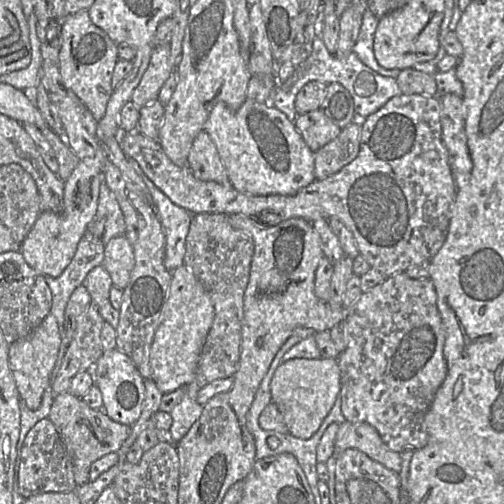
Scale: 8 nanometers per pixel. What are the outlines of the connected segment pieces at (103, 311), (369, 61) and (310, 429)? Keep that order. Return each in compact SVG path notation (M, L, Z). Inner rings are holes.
M103 266L94 267L82 284L89 292L92 303L96 305L104 321L116 328L119 322L119 310L112 306L109 299L113 283L106 269Z
M367 9L363 15L360 33L353 47L353 52L356 53L360 60L372 70L383 76L397 79L401 70L383 68L378 63L374 54L374 37L378 22L379 19Z
M293 358L276 369L271 383L271 401L283 416L288 433L301 439L311 437L333 407L341 388L337 359Z

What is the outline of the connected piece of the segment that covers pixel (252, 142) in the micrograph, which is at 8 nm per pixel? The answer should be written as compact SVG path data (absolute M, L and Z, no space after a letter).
M246 100L237 111L217 103L203 126L215 143L229 181L238 192L248 195L296 194L316 181L314 153L307 146L294 122L271 104Z

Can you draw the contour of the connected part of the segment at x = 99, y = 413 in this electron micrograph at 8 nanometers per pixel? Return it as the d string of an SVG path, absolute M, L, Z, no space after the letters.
M70 392L54 397L48 417L56 427L72 459L77 486L82 486L90 481L91 464L111 452L117 452L131 431L131 426L115 422L103 409L92 409L82 398Z

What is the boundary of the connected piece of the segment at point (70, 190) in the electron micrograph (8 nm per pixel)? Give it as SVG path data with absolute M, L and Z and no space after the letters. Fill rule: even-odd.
M95 157L80 160L65 180L60 211L43 211L20 246L27 264L43 276L58 277L74 257L79 241L97 212L102 164Z

